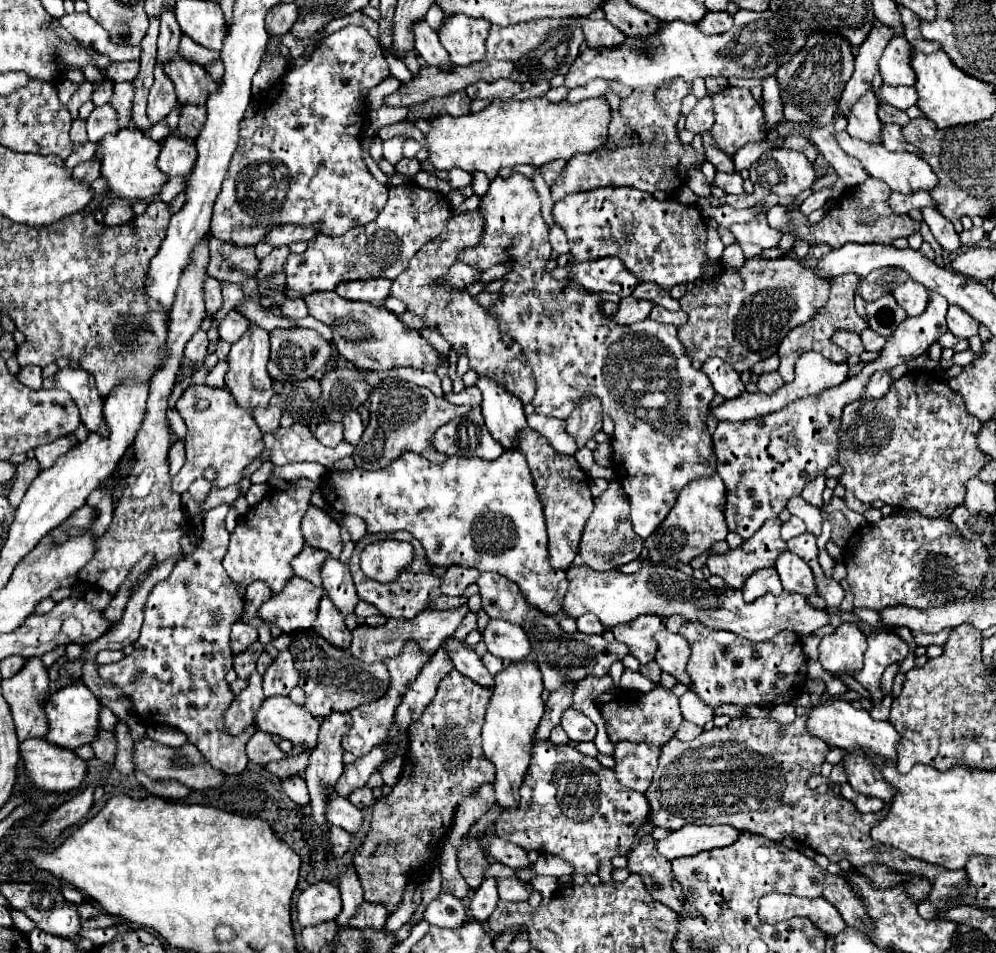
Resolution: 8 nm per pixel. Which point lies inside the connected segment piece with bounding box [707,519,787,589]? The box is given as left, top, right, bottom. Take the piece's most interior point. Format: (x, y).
(761, 550)

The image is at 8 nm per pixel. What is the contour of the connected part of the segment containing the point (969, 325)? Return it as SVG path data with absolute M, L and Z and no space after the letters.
M949 307L947 327L955 337L965 337L965 339L979 333L979 323L971 319L971 315L967 315L965 311L959 311L959 307Z

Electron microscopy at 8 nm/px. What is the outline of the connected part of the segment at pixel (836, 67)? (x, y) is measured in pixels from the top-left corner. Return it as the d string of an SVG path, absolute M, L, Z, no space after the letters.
M811 35L805 47L777 71L781 99L785 103L785 119L811 125L827 125L839 109L839 95L853 75L853 49L839 35Z

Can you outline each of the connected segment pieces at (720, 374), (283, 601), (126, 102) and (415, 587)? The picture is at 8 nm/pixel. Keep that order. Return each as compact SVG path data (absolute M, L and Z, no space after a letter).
M719 357L707 359L707 363L701 367L701 371L707 373L715 391L719 395L723 395L725 399L735 399L741 393L745 393L745 385L741 383L739 373L729 363L725 363L723 359L719 359Z
M293 577L279 595L273 595L267 603L263 603L259 617L277 625L283 633L295 633L299 629L309 631L323 595L323 587L315 587L301 577Z
M115 83L113 95L109 99L109 105L117 111L119 127L125 129L133 117L131 107L133 107L133 97L135 97L135 85L133 83Z
M365 535L365 537L357 543L357 547L355 547L355 551L353 551L353 557L351 557L351 561L349 561L353 579L355 579L355 587L357 587L359 595L361 595L361 597L369 597L369 599L365 599L365 601L371 603L371 605L375 605L383 615L391 615L391 617L397 617L397 619L413 619L419 611L427 609L427 605L429 605L431 599L435 599L435 597L441 595L441 591L439 591L441 579L431 575L431 567L427 567L425 561L421 561L423 555L419 555L419 553L413 557L415 561L413 561L411 565L407 565L407 569L401 571L399 579L395 579L395 581L389 583L389 585L381 585L381 583L373 581L373 579L369 579L369 577L365 577L365 575L357 575L357 573L361 571L361 569L359 569L361 551L363 551L369 543L375 543L375 541L379 541L379 539L381 539L381 535Z

